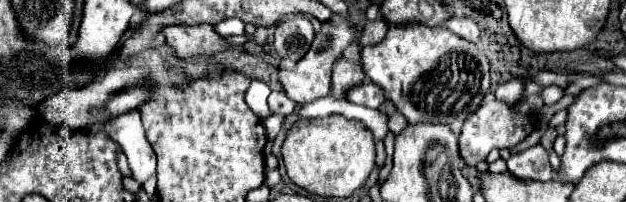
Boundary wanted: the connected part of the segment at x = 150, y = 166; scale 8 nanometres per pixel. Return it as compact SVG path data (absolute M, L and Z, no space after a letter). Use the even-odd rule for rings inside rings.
M127 111L123 115L117 115L105 123L93 123L85 129L79 129L81 133L95 133L103 131L107 133L113 141L117 141L121 145L121 149L125 151L127 159L129 159L129 167L133 173L133 179L139 181L141 185L155 175L155 153L149 145L149 141L145 139L143 133L143 125L141 125L141 113L135 111Z

